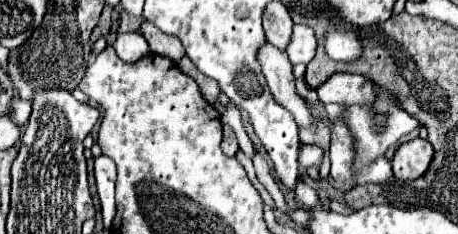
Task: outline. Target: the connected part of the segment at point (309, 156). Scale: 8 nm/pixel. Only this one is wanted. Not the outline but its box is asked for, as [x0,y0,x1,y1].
[298,146,322,174]

